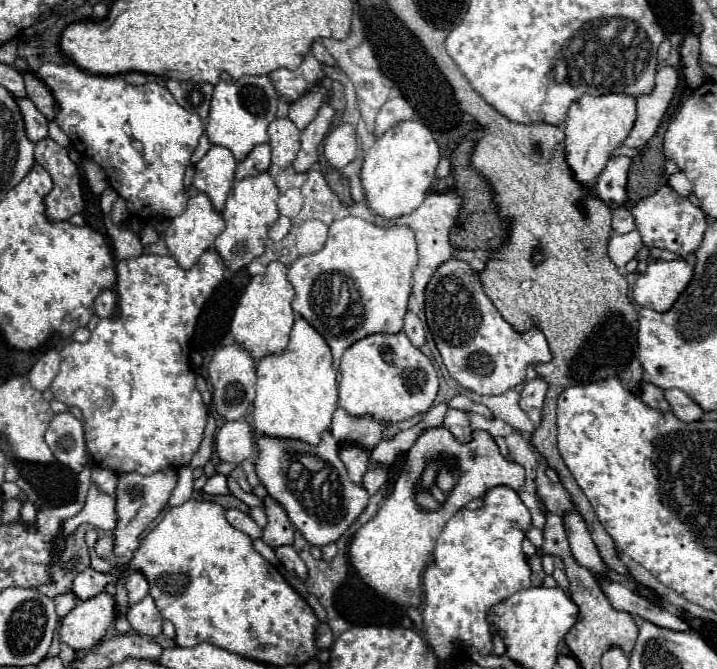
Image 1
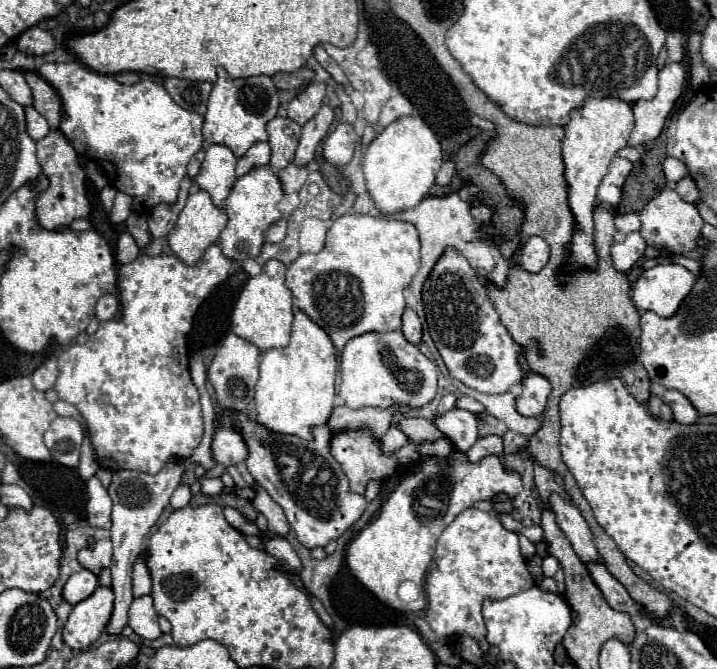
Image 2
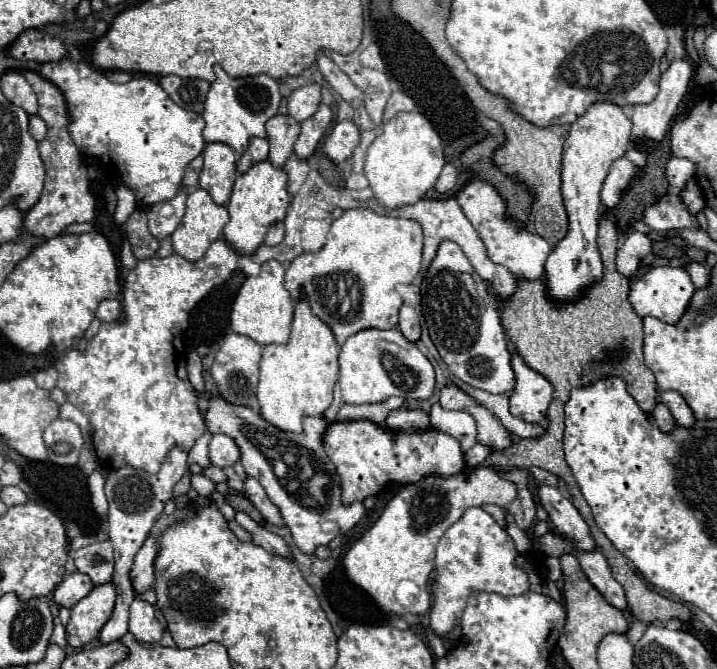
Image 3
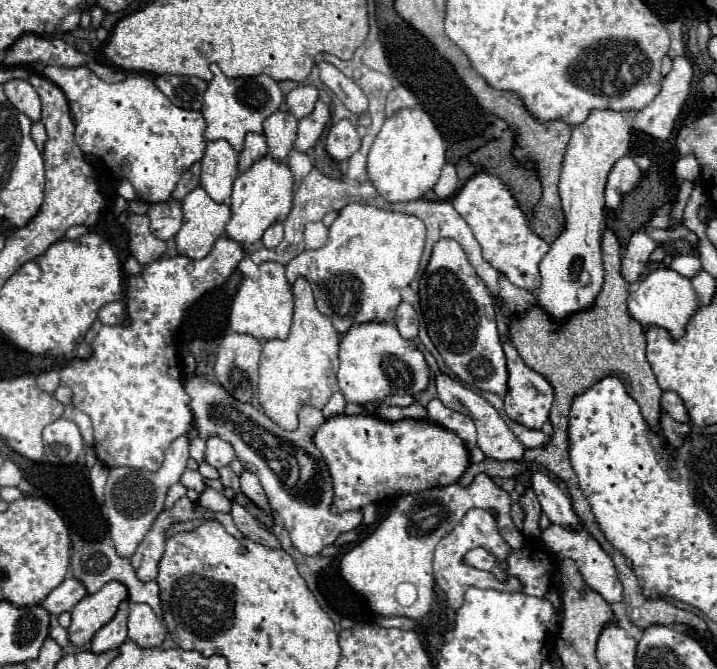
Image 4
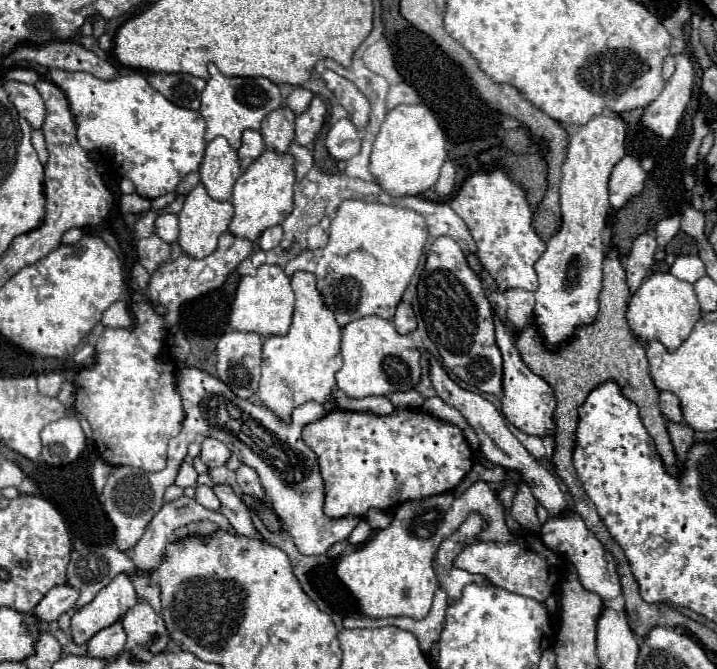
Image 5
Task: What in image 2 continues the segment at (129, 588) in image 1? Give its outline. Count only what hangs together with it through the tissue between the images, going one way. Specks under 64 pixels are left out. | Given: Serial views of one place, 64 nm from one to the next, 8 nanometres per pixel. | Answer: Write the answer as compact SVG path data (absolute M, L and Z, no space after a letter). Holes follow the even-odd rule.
M144 554L136 560L134 564L134 572L132 572L132 596L134 598L140 598L140 596L146 596L150 594L150 588L152 588L152 582L150 582L150 572L144 564Z

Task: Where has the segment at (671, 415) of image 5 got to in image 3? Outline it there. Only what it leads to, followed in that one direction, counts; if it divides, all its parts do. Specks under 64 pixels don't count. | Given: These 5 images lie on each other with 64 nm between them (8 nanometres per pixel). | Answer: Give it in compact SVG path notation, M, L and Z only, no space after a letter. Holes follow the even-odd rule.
M662 392L660 398L670 408L670 412L672 412L672 416L674 416L678 426L692 426L696 422L694 412L690 410L686 400L678 392Z

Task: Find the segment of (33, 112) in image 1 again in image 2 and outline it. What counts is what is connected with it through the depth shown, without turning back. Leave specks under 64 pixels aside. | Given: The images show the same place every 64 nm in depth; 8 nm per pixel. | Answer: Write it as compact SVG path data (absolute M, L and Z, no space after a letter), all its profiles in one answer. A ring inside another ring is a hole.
M26 106L24 112L26 112L26 126L28 126L28 134L30 134L30 138L32 138L32 140L40 140L40 138L44 138L44 136L50 132L46 118L44 118L42 114L38 114L32 106Z

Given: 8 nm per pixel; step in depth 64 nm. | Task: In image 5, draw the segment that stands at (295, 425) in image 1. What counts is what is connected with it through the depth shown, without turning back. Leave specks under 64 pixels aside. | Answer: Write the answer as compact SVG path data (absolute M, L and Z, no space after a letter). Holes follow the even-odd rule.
M296 272L292 276L292 290L296 296L296 310L290 332L286 336L270 336L262 348L262 378L258 396L264 406L282 422L290 422L292 410L314 400L324 404L336 388L334 374L342 366L340 338L342 330L336 318L316 292L316 278L310 272Z

